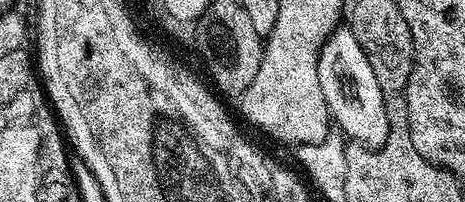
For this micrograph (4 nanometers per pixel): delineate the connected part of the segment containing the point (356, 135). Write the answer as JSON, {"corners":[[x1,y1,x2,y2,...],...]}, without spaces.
{"corners":[[343,24,336,28,328,38,322,54,319,56,319,79,321,92,325,92,327,111,331,114,334,125,344,130,348,139,360,142,363,148,381,148,389,136,389,116,385,112,385,100,381,92,381,84,377,84,377,76,373,72,373,64,369,64,369,56,365,56,365,48,357,44,357,36,353,36,350,25]]}

